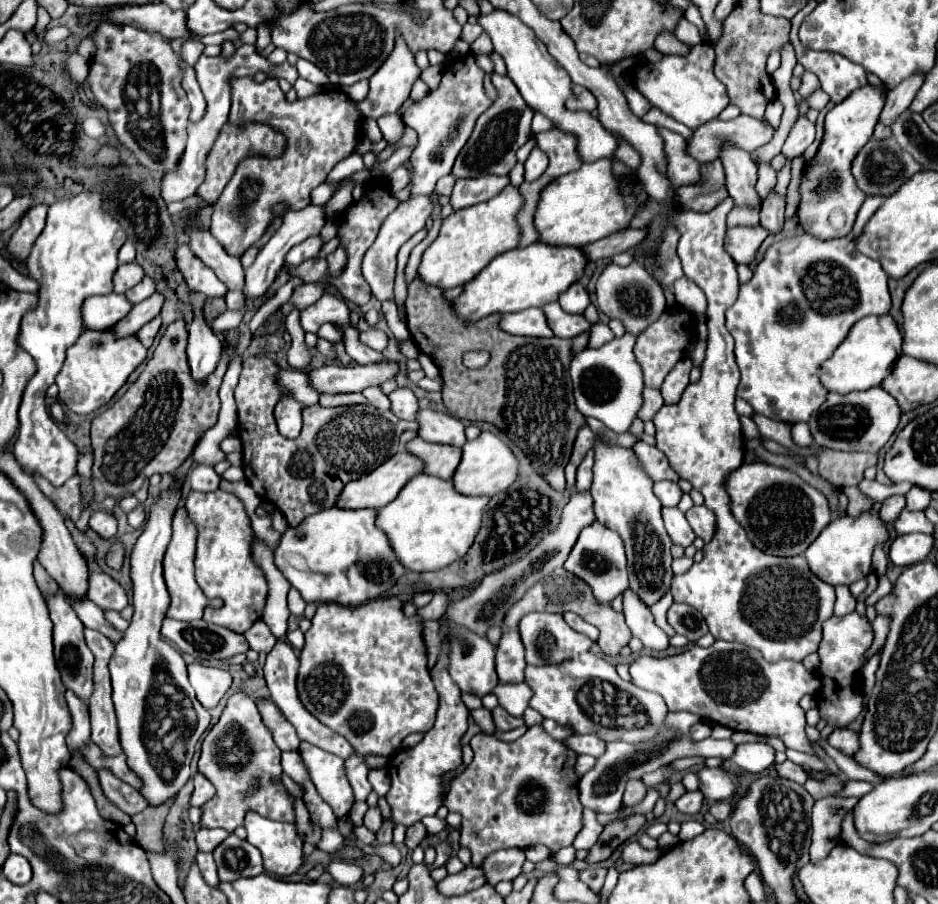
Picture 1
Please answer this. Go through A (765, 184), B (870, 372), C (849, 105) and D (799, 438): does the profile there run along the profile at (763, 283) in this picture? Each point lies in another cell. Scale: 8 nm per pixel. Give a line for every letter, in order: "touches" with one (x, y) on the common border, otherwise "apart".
A: apart
B: touches (841, 343)
C: touches (827, 239)
D: touches (799, 422)

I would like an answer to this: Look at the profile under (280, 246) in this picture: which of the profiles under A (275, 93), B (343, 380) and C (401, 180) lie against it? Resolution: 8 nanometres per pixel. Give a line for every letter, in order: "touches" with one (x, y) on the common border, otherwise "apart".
A: touches (296, 209)
B: apart
C: apart

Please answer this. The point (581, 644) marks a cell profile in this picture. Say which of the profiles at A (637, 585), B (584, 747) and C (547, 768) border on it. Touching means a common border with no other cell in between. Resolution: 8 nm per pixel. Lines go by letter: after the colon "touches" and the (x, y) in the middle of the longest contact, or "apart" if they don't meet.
A: apart
B: apart
C: apart

